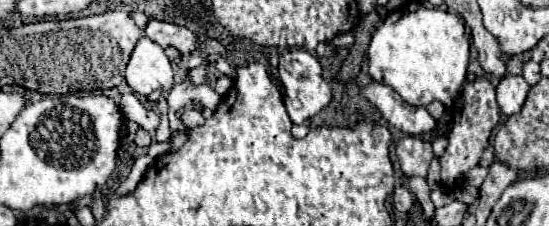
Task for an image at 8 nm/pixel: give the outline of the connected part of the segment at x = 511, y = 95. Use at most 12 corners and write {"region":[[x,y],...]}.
{"region":[[505,76],[497,104],[505,116],[523,108],[529,84],[523,76]]}

